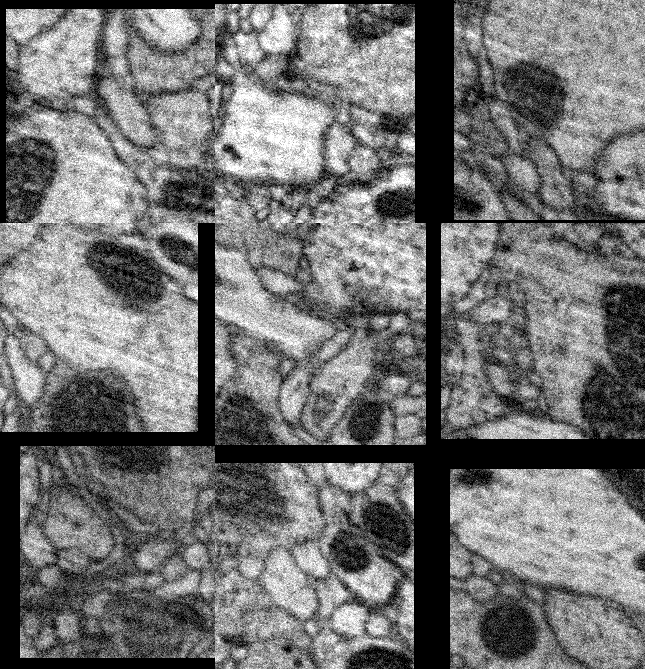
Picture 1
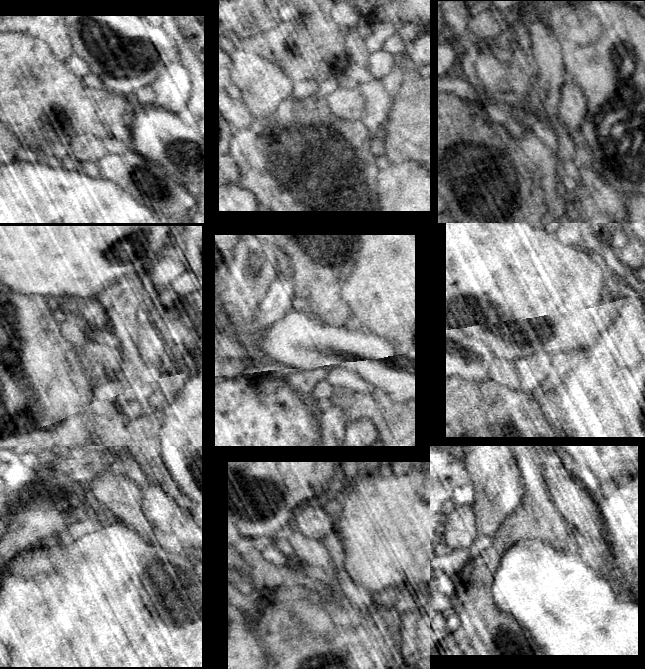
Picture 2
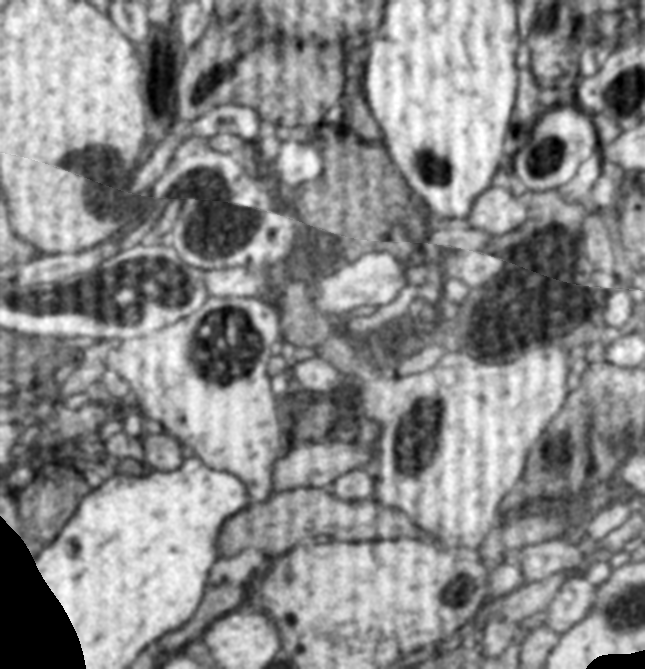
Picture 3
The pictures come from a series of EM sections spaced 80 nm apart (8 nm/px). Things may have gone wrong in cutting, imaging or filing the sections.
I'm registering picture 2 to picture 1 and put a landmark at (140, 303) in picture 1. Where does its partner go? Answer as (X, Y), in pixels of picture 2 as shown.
(472, 302)

